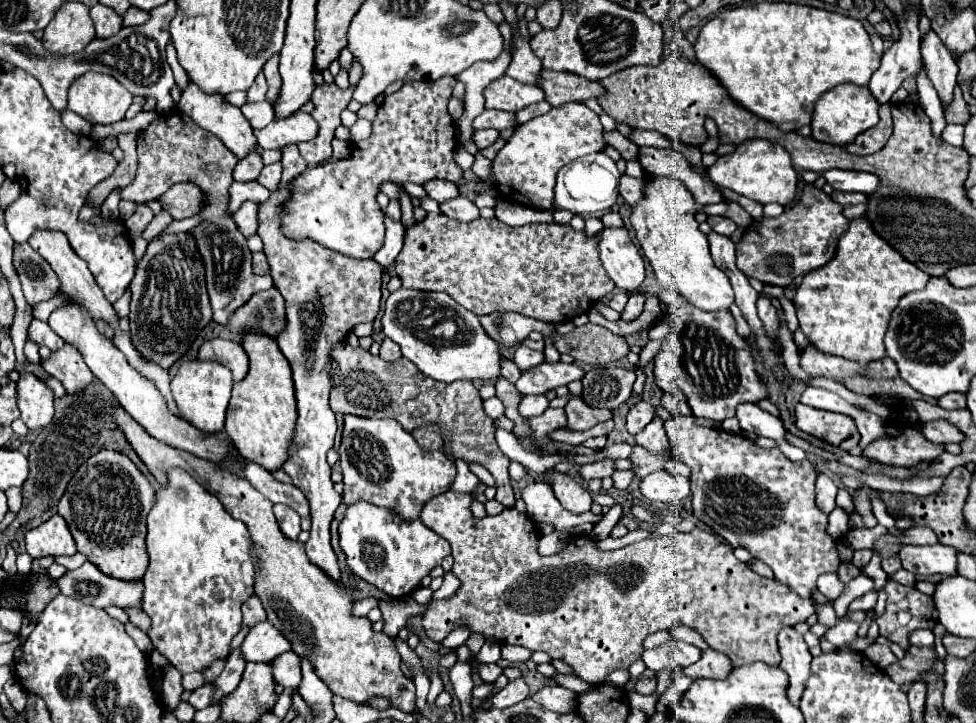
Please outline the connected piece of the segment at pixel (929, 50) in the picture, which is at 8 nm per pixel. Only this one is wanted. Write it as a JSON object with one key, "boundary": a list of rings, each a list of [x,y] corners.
{"boundary":[[[932,29],[922,39],[922,61],[928,79],[932,81],[934,89],[942,99],[942,105],[948,105],[952,101],[952,91],[956,87],[958,65],[954,61],[954,55]]]}

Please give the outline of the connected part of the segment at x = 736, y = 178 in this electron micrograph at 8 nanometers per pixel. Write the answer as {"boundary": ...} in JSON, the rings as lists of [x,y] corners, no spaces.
{"boundary":[[[756,139],[756,141],[740,143],[732,155],[720,157],[712,167],[708,167],[708,175],[716,185],[732,189],[762,205],[780,203],[780,205],[788,207],[788,205],[792,205],[792,201],[796,197],[798,177],[790,163],[790,157],[778,143],[772,143],[772,141]]]}

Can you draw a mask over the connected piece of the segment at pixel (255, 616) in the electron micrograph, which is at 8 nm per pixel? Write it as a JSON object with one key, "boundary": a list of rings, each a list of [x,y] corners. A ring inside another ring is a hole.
{"boundary":[[[250,597],[244,605],[242,605],[242,627],[254,627],[254,625],[258,625],[258,623],[262,623],[262,621],[266,621],[266,609],[262,607],[262,601],[260,601],[260,597]]]}

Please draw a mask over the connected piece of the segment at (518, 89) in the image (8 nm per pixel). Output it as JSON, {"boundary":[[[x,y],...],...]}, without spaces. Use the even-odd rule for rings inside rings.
{"boundary":[[[508,75],[494,81],[486,91],[486,109],[502,109],[502,111],[520,111],[528,105],[544,101],[544,91],[532,85],[520,85],[512,81]]]}

